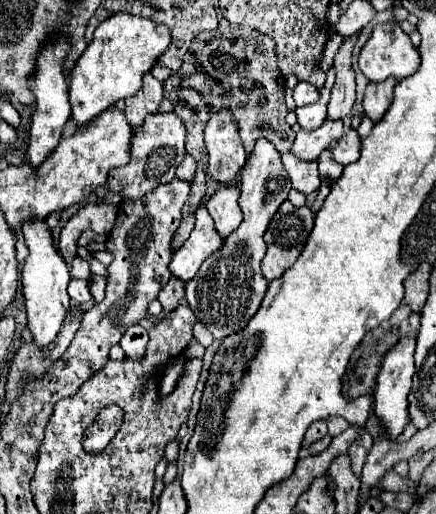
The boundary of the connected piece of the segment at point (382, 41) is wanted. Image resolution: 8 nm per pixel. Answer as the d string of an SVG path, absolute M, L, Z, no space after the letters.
M395 22L375 26L359 54L359 70L371 82L383 82L389 76L401 80L417 68L419 52Z

